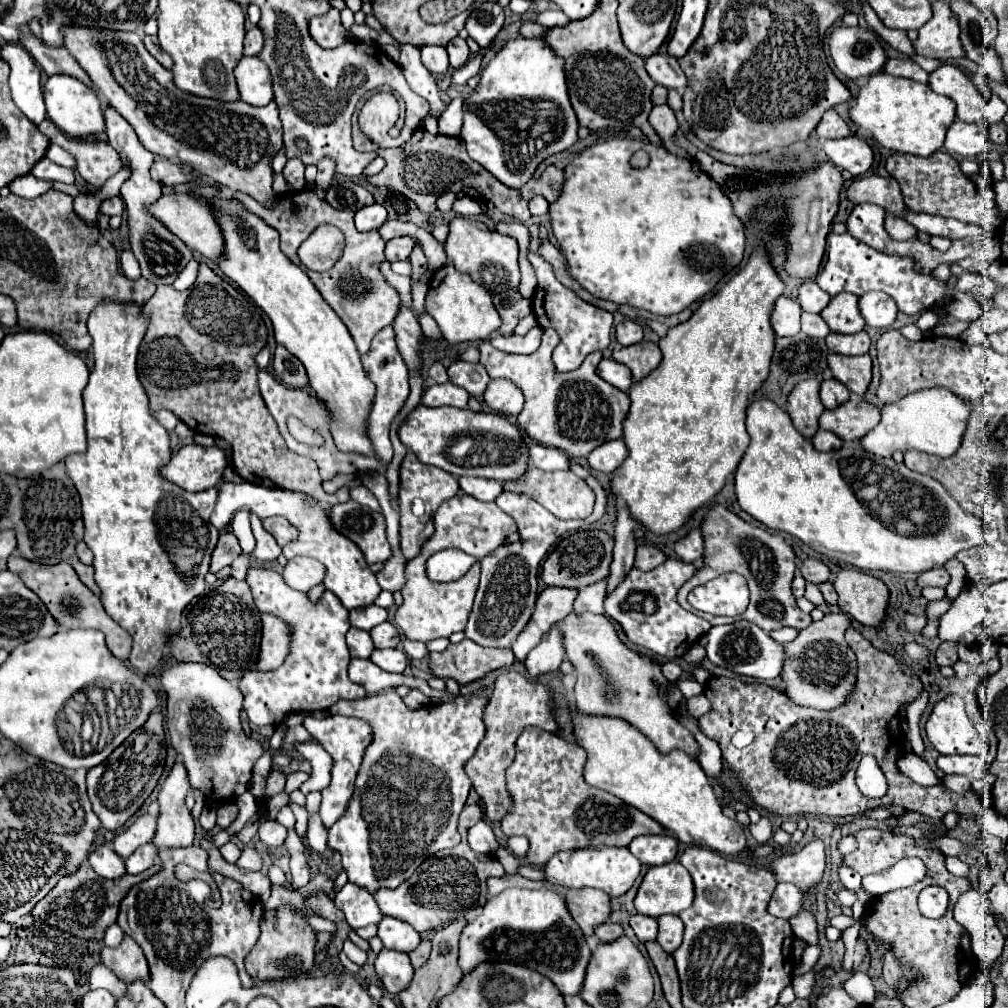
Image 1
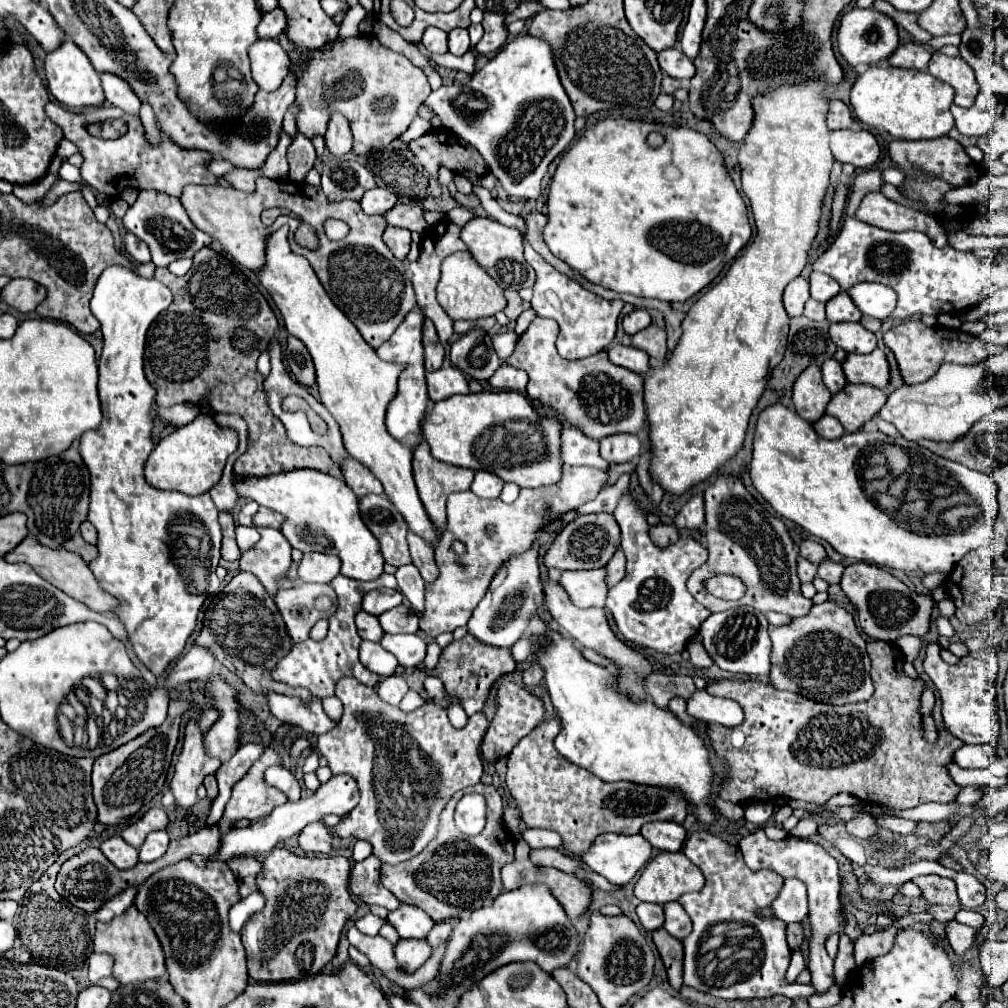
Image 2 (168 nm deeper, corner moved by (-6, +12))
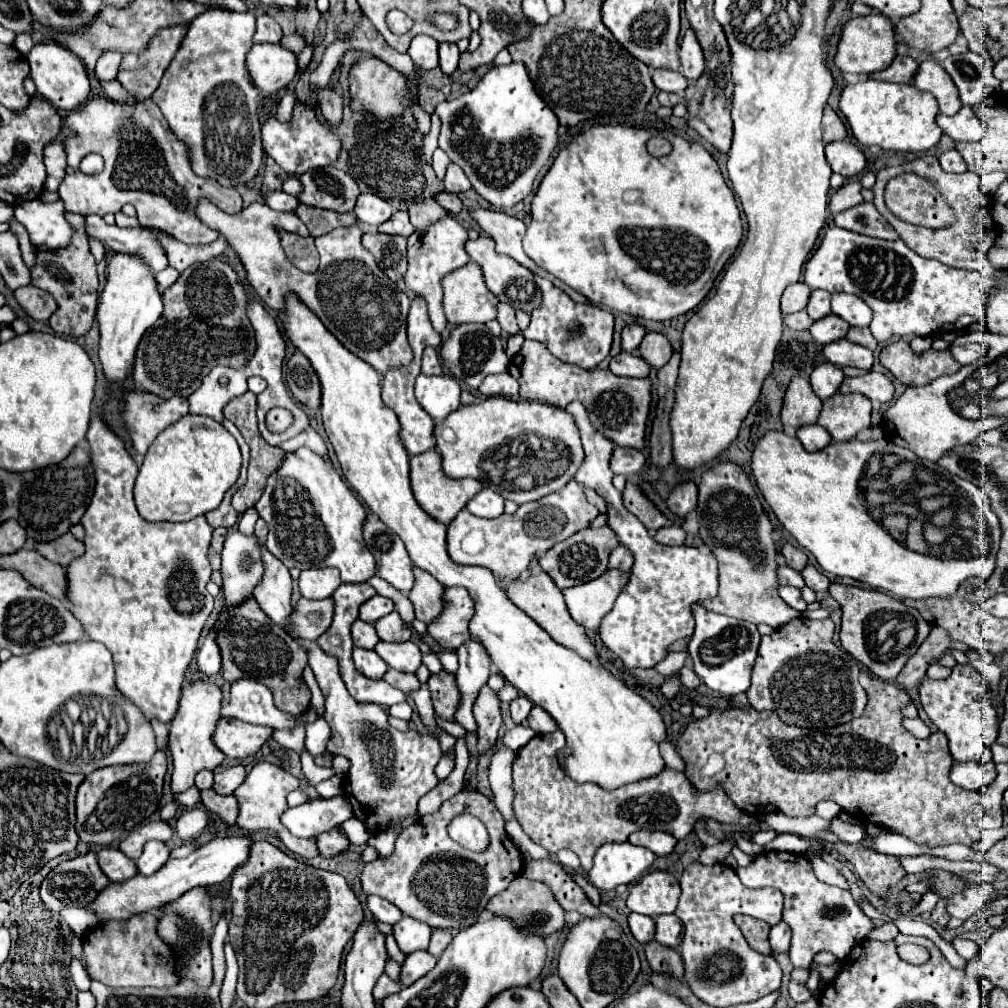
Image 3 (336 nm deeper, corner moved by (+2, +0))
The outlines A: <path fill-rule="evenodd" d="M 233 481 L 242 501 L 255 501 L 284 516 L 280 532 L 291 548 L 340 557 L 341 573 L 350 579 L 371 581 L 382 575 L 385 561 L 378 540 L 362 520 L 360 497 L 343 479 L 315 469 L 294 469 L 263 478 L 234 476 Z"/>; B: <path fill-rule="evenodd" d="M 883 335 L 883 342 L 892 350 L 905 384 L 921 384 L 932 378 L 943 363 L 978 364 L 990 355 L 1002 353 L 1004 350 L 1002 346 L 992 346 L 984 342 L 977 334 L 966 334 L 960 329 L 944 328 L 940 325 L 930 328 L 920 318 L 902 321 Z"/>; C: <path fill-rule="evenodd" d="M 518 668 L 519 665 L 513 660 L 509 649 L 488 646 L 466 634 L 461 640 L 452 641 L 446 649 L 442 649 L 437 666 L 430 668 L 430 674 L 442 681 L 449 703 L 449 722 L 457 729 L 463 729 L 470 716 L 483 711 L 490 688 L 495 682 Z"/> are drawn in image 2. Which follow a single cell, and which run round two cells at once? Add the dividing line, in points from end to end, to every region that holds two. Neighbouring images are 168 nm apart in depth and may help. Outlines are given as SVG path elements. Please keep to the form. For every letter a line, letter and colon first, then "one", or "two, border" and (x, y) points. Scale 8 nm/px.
A: one
B: one
C: two, border (447, 697), (455, 698), (468, 717)

